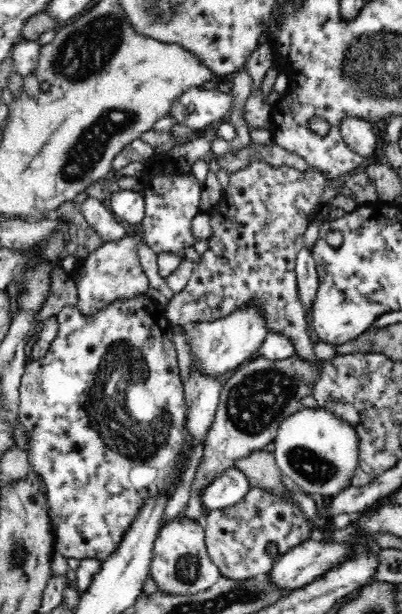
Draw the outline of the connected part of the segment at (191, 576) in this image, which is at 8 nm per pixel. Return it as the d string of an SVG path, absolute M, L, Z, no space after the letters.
M174 518L160 528L151 550L148 576L159 592L169 596L193 596L209 590L221 578L219 569L208 556L203 524Z

